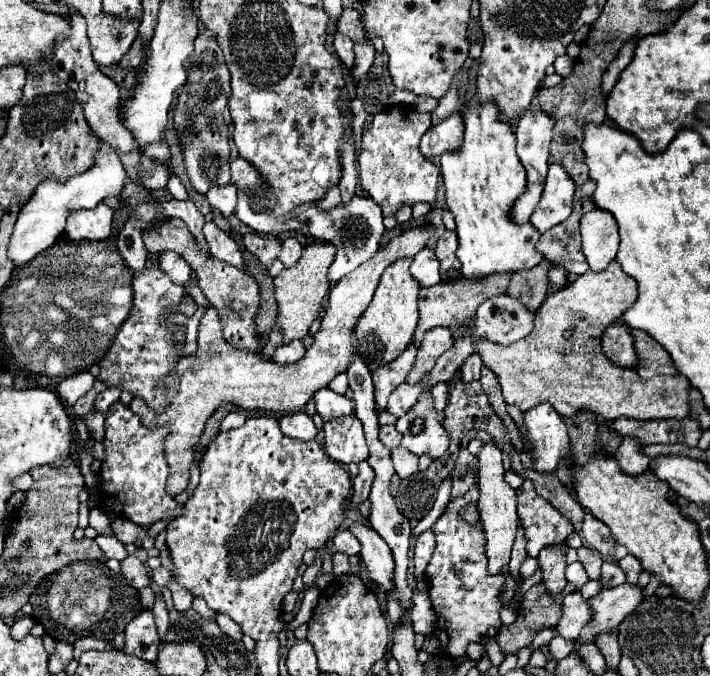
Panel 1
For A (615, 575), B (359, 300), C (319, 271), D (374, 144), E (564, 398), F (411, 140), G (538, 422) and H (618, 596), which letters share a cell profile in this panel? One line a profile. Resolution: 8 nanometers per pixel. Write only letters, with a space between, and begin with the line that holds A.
A
B
C
D F
E
G
H

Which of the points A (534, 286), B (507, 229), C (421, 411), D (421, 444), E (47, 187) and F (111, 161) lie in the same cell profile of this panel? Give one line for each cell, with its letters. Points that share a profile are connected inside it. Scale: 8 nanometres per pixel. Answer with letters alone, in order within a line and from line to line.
A
B
C D
E F

